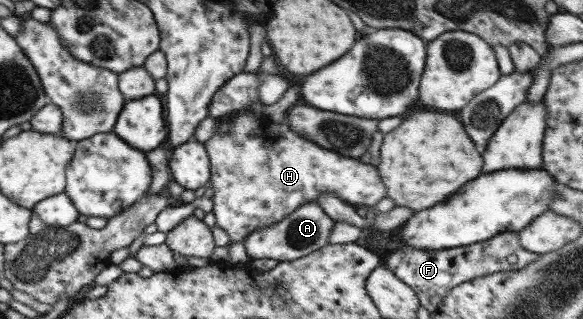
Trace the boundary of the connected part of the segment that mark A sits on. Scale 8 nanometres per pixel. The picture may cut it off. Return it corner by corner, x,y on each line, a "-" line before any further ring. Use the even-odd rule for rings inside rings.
316,201
301,204
291,213
278,224
256,230
242,241
250,260
272,258
278,263
292,261
326,246
333,221
326,216

